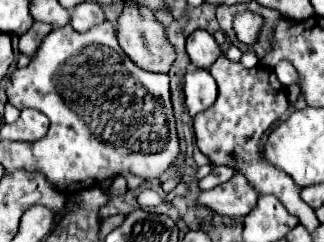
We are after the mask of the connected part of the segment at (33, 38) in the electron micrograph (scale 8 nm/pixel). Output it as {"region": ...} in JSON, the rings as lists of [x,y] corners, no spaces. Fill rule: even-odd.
{"region":[[[34,22],[32,24],[32,28],[26,32],[26,34],[22,34],[20,36],[20,52],[22,54],[26,54],[26,56],[34,56],[34,52],[36,52],[36,48],[40,46],[40,40],[44,40],[44,36],[48,34],[52,30],[52,26],[50,24],[44,24],[44,22]]]}

